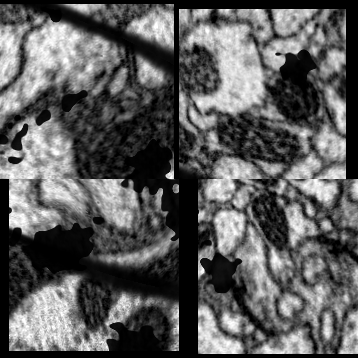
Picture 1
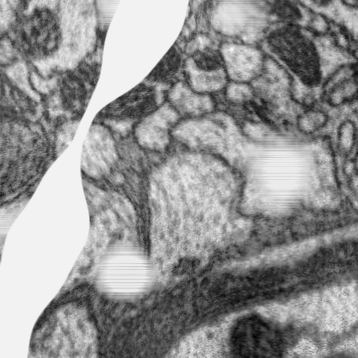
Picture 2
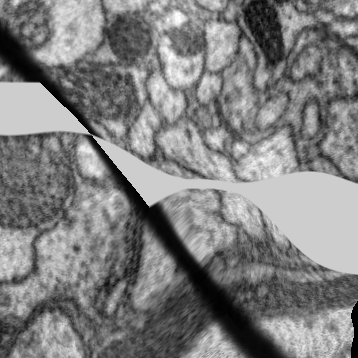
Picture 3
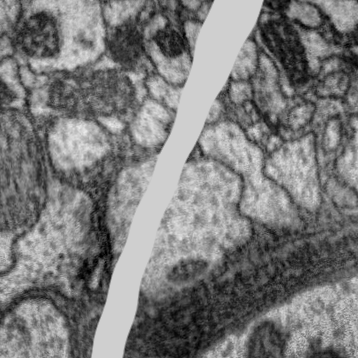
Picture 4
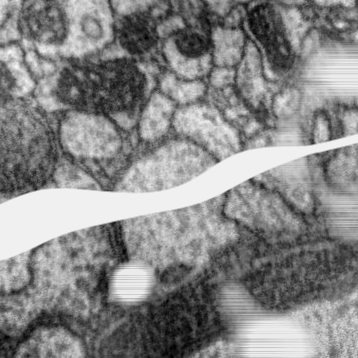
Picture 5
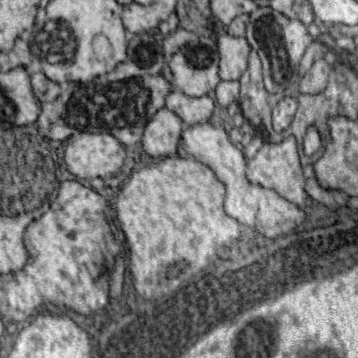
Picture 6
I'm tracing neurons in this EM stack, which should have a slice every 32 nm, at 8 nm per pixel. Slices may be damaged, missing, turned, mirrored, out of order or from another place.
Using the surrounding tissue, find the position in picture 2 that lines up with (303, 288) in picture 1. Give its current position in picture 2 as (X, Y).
(327, 106)

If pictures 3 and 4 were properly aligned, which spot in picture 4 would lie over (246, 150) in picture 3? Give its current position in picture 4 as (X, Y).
(279, 144)

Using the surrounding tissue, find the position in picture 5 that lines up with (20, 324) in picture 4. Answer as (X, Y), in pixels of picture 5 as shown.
(34, 353)

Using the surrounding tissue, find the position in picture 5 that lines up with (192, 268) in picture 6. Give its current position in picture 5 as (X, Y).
(190, 274)

